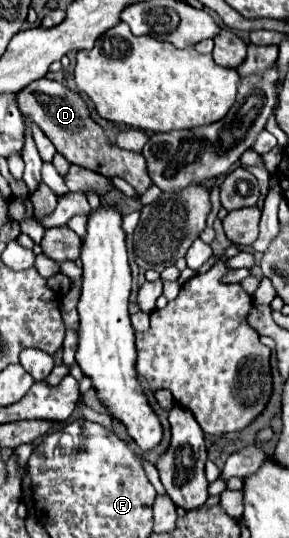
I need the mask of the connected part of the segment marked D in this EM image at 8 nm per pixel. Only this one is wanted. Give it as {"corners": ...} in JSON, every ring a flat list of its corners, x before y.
{"corners":[[32,82,30,86,22,88,16,94,16,102,18,102,20,112,24,116,32,118,32,122,52,140,56,150,68,162,86,166,108,178,120,176,136,190,138,196,142,196,152,186,152,180,146,172,144,156,136,154,136,152,126,152,126,150,118,148,116,144,108,142,104,130,90,118,88,106,80,98,78,92,72,92,70,88,66,88,58,82]]}

